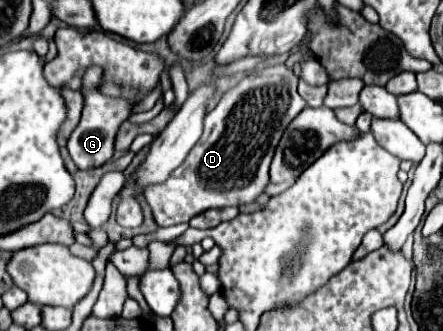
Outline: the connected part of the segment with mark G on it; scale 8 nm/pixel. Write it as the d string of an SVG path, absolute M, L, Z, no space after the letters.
M90 67L86 69L86 73L82 75L82 97L84 97L84 109L82 109L82 117L80 123L76 125L76 129L72 131L72 135L68 137L66 149L72 157L72 161L76 163L78 169L92 169L92 167L100 167L104 165L108 159L112 159L114 155L114 139L116 133L120 129L120 125L124 121L128 121L128 117L132 115L134 103L124 99L124 97L112 97L112 95L104 95L100 91L100 85L104 81L104 71L100 67Z

